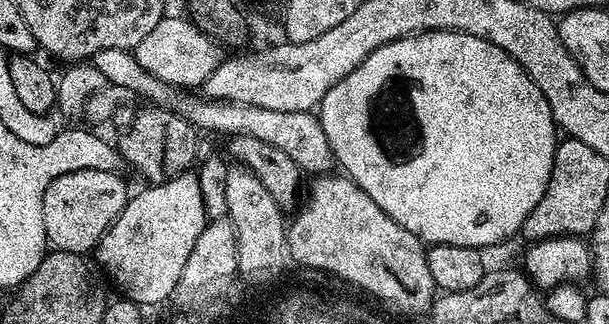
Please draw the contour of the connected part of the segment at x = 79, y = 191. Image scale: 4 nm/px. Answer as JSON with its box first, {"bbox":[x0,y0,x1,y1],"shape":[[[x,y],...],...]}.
{"bbox":[43,170,131,254],"shape":[[[75,170],[56,176],[47,186],[43,198],[45,239],[56,251],[89,254],[96,249],[104,234],[119,218],[131,197],[122,177],[103,170]]]}

